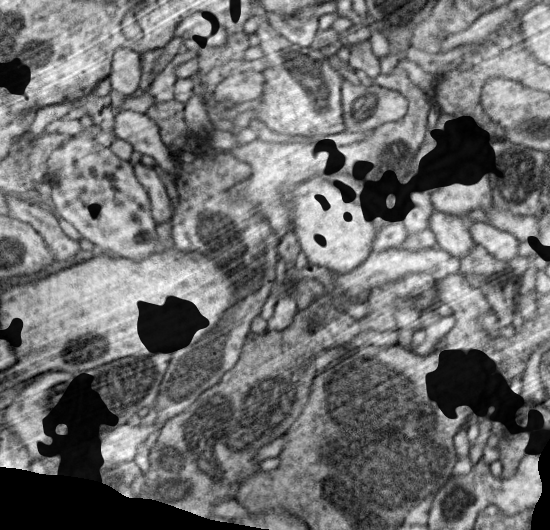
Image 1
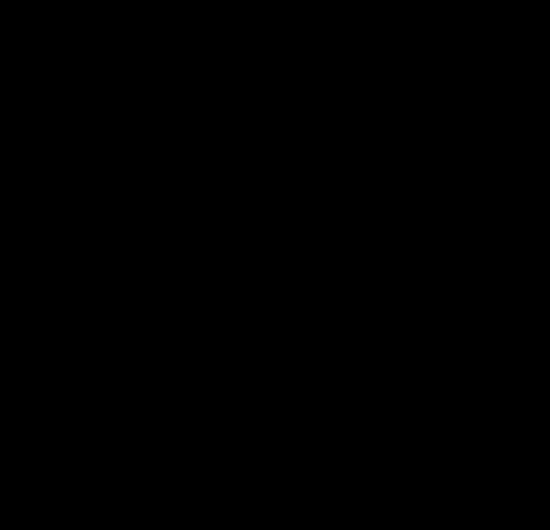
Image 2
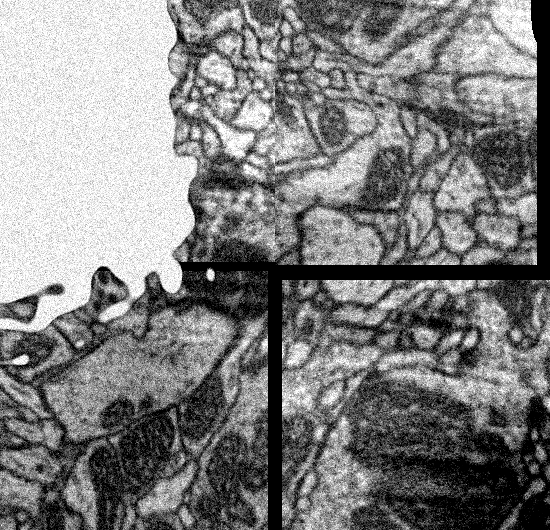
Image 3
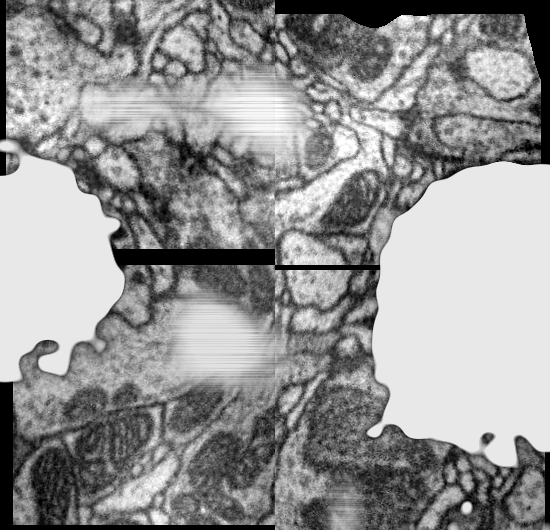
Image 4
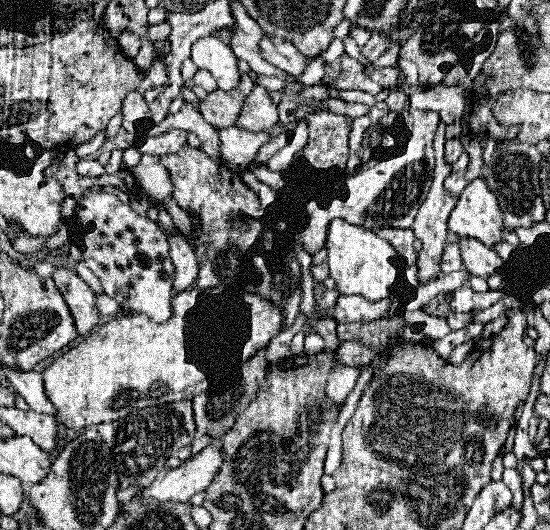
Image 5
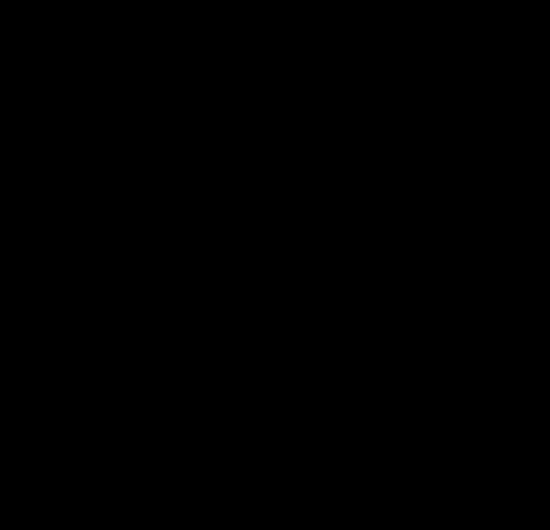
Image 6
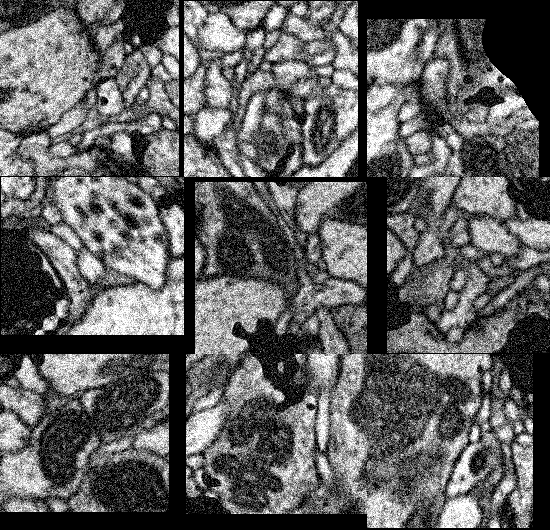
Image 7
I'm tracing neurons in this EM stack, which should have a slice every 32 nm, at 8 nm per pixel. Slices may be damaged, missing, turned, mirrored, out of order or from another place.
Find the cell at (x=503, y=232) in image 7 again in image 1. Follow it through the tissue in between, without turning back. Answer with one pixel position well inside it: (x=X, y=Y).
(x=452, y=236)

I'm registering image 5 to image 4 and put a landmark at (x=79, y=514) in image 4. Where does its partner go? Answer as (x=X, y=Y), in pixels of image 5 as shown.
(x=117, y=501)

